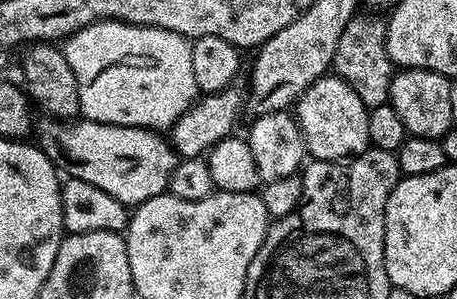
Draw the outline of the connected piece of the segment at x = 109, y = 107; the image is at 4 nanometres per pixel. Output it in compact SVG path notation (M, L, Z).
M99 20L96 24L85 26L79 32L68 36L62 45L63 53L67 56L69 66L73 66L73 74L77 74L77 90L81 98L80 113L88 120L96 120L102 124L120 124L121 126L133 126L134 128L150 128L152 130L167 130L172 124L185 114L185 110L195 103L200 95L197 86L197 78L193 78L193 54L191 53L191 44L188 37L161 30L160 28L150 28L149 26L137 26L136 24L122 24L119 20Z

